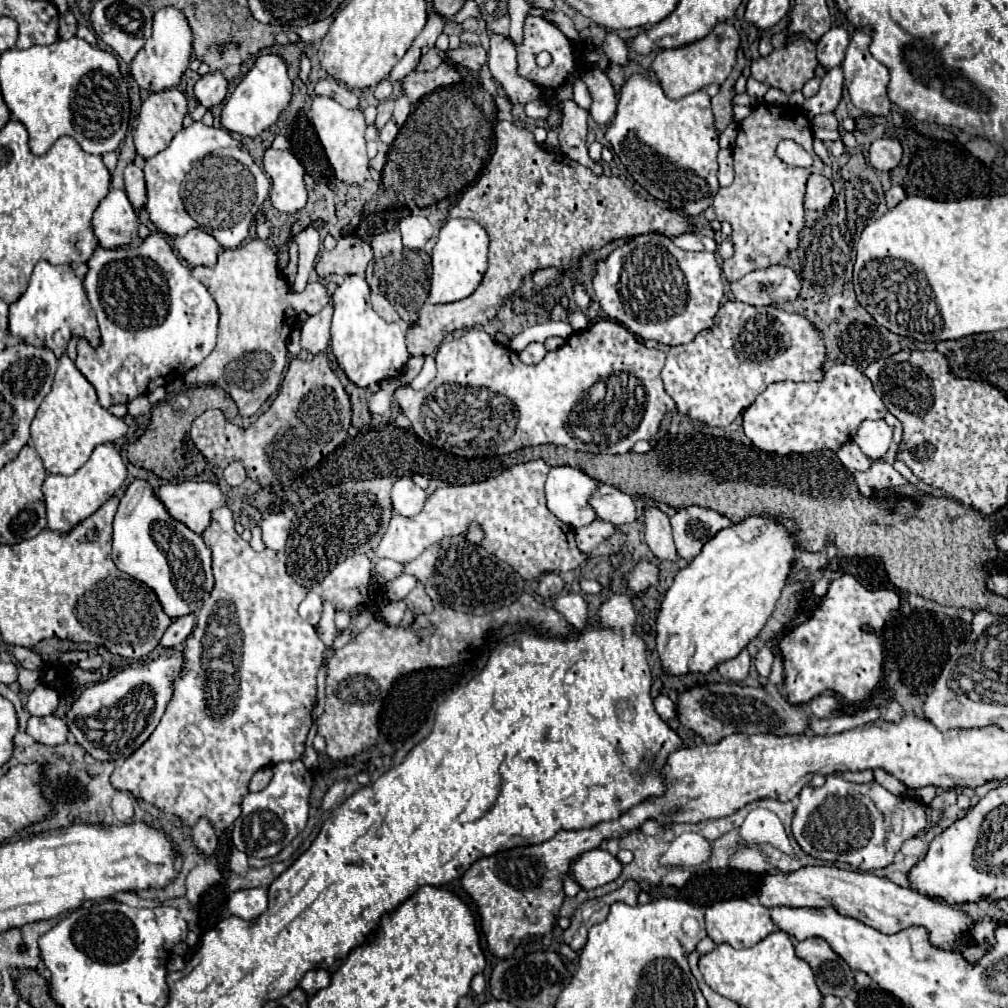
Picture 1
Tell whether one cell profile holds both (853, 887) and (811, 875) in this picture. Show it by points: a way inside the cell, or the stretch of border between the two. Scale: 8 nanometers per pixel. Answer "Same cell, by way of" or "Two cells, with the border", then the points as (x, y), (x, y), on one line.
Same cell, by way of (830, 893)

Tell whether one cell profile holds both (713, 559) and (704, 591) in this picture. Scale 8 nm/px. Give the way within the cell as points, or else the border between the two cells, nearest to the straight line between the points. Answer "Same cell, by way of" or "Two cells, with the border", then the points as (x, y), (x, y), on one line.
Same cell, by way of (711, 579)

